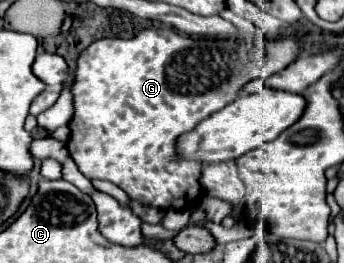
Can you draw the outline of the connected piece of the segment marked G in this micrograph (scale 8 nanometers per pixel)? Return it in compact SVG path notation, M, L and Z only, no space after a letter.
M144 28L140 34L136 34L134 38L102 38L102 40L96 40L92 42L84 52L80 52L78 56L78 68L76 68L76 78L74 78L74 86L70 88L72 94L74 94L74 116L70 120L70 140L66 144L70 156L74 158L78 170L88 176L88 178L100 178L100 180L110 180L112 184L120 186L130 198L146 204L146 206L154 206L154 208L160 208L160 210L170 210L170 208L176 208L176 210L186 210L186 202L190 200L198 200L202 198L202 188L200 188L200 174L202 174L202 162L198 160L184 160L180 158L178 150L176 150L176 142L178 142L178 136L194 130L198 126L198 122L202 122L204 118L208 118L210 114L218 112L222 106L234 102L238 96L240 96L240 90L244 84L248 84L250 80L262 80L262 78L268 78L270 74L274 72L280 72L284 70L286 66L290 66L296 58L298 58L298 52L302 50L302 36L306 34L306 28L292 28L292 32L286 36L286 38L280 38L280 40L262 40L260 46L258 44L250 44L246 40L236 40L234 38L226 38L226 40L220 40L220 38L212 38L212 36L186 36L186 34L180 34L172 28Z

